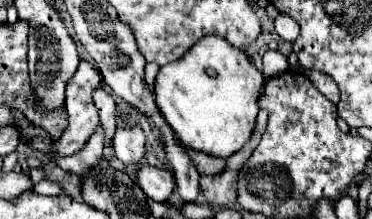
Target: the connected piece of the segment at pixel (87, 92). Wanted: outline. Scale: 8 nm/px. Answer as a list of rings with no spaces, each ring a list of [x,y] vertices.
[[[80,62],[72,80],[66,84],[66,112],[70,124],[60,138],[60,146],[54,144],[50,152],[46,152],[48,164],[54,164],[58,156],[72,156],[88,142],[100,124],[98,112],[92,104],[92,90],[100,86],[100,74],[92,68],[90,62]]]

